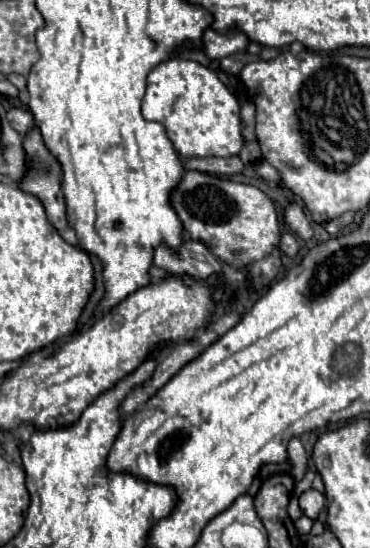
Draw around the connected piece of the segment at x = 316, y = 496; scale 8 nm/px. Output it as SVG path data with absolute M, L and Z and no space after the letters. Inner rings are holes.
M308 489L300 495L300 509L306 517L316 519L324 507L324 495L316 489Z

